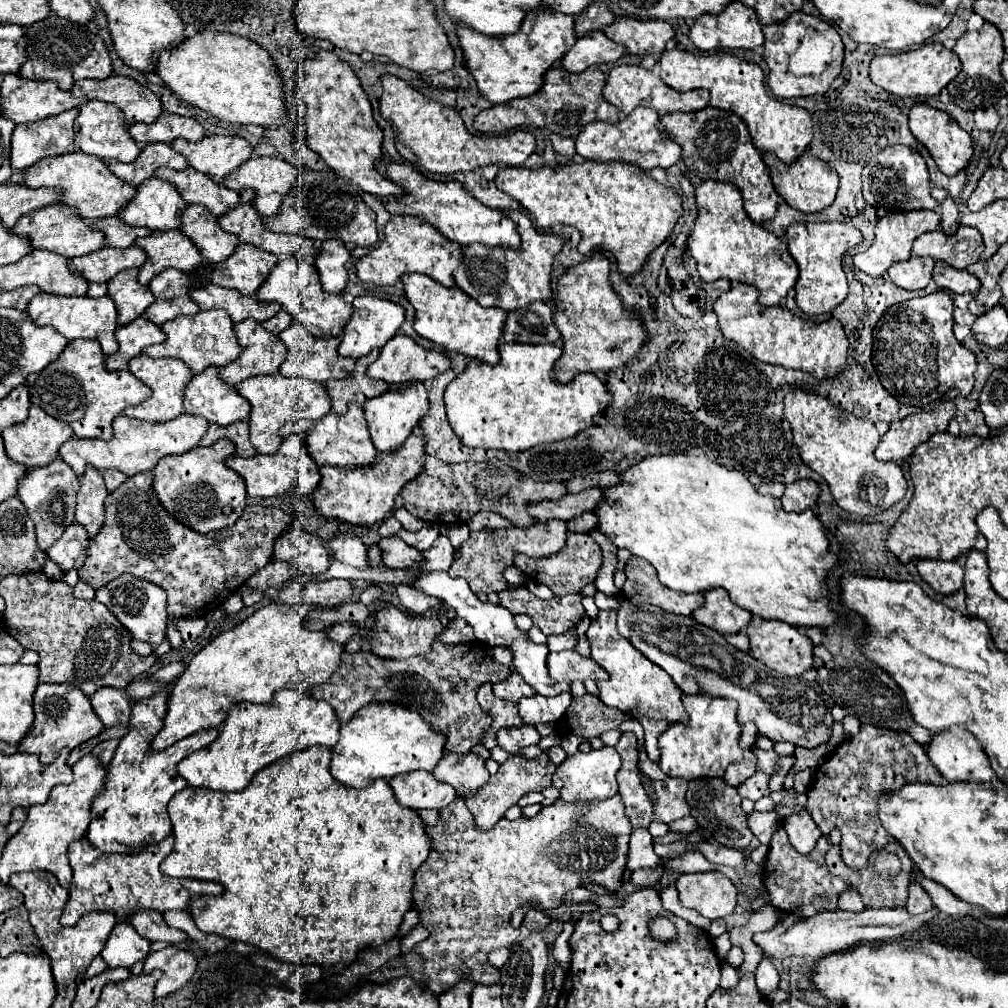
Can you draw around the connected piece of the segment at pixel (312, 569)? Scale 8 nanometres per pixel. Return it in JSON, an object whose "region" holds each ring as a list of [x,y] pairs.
{"region":[[[304,532],[300,538],[296,538],[294,546],[296,546],[298,554],[288,564],[296,574],[304,572],[304,574],[316,576],[316,574],[322,574],[328,570],[330,558],[328,558],[328,552],[318,534]]]}

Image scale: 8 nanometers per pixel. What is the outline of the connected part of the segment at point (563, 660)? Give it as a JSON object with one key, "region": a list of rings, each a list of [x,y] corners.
{"region":[[[564,650],[564,652],[550,652],[548,660],[548,674],[556,682],[574,682],[574,680],[602,680],[608,678],[606,670],[602,670],[592,658],[580,656],[574,650]]]}

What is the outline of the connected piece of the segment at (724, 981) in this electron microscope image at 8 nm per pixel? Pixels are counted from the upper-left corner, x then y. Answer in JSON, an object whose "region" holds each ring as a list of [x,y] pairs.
{"region":[[[723,958],[721,961],[721,979],[720,987],[722,988],[733,988],[738,982],[738,972],[736,969],[724,962]]]}

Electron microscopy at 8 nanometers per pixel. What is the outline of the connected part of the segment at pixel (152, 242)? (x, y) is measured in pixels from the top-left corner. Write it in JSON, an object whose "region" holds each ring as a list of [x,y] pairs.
{"region":[[[180,230],[152,232],[146,238],[138,238],[136,246],[148,254],[146,264],[140,268],[138,282],[150,284],[150,278],[166,268],[178,268],[182,272],[192,272],[200,262],[202,254]]]}

